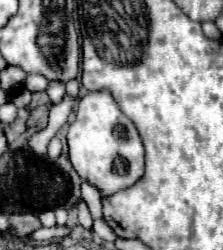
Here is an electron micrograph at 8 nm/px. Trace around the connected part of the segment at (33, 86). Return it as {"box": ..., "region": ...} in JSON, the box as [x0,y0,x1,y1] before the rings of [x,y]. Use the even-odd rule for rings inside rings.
{"box":[26,74,48,92],"region":[[[28,74],[26,89],[30,92],[44,91],[48,86],[48,80],[40,74]]]}

